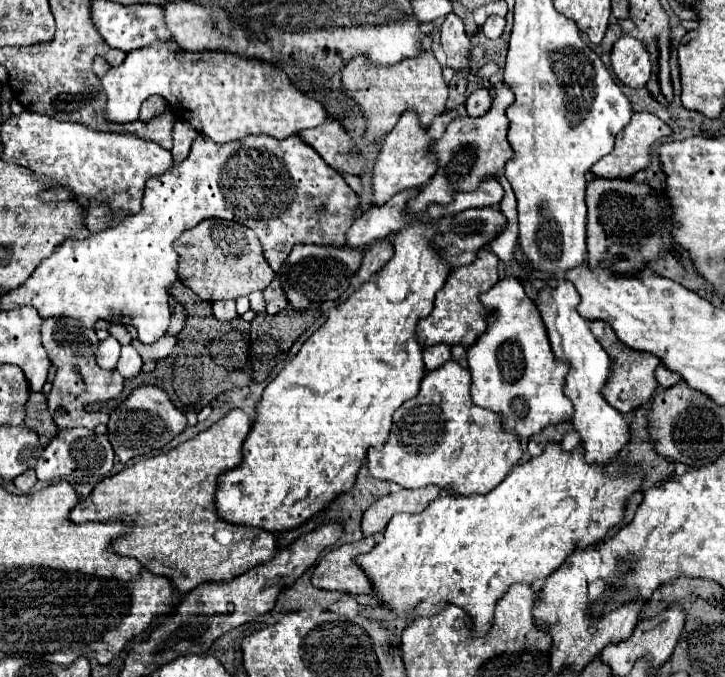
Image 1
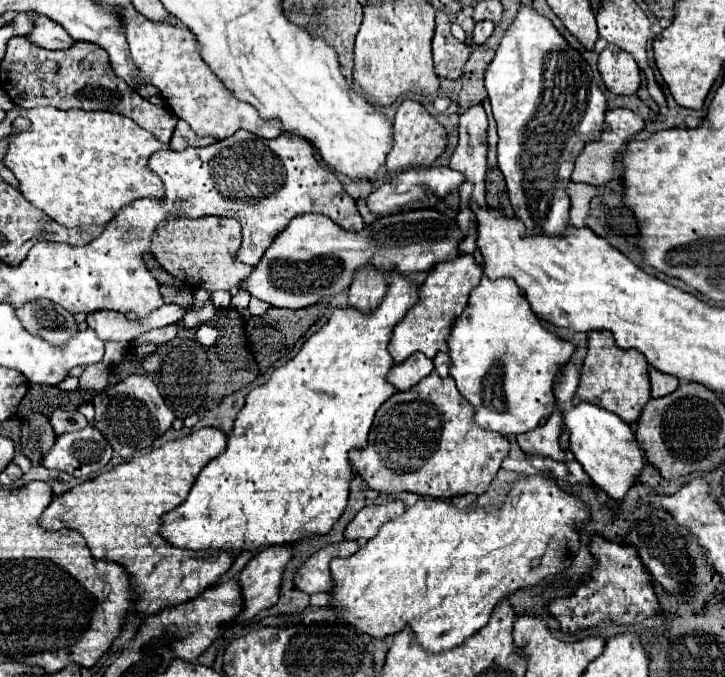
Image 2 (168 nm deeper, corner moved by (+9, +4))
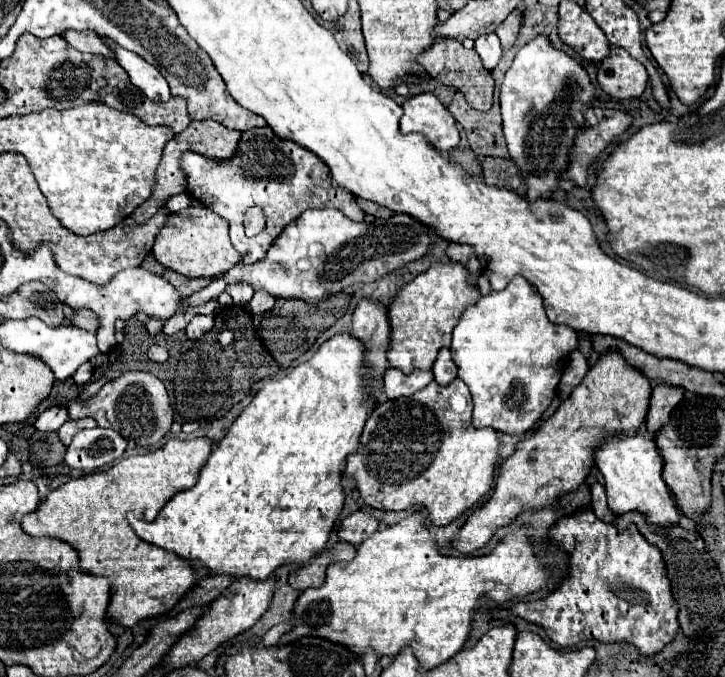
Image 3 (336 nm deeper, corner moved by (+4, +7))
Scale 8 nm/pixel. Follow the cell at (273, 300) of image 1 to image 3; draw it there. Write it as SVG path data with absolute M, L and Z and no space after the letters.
M255 292L253 300L249 302L249 310L253 314L263 314L263 312L271 310L273 304L275 304L275 298L273 296L269 296L267 292Z

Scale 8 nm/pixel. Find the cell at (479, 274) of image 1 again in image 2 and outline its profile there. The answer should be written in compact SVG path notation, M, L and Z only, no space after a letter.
M458 255L454 261L444 261L432 267L428 277L420 285L420 301L416 301L416 307L412 307L412 311L408 311L408 315L404 315L404 319L398 323L388 345L388 351L396 365L418 351L430 359L438 351L448 351L446 335L450 333L456 317L464 311L468 295L474 287L478 287L480 277L482 269L474 263L472 255Z

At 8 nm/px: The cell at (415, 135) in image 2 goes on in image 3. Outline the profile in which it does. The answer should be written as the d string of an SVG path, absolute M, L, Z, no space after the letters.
M417 94L405 100L399 130L421 132L439 152L451 152L459 144L459 130L451 112L431 94Z

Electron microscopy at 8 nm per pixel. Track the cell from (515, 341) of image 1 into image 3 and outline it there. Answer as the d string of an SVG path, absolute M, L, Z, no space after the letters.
M515 276L507 288L499 292L491 290L477 304L469 306L453 330L451 354L457 366L457 376L469 386L473 396L473 426L491 426L513 436L529 430L551 404L563 376L565 360L573 350L577 350L575 330L547 320L543 300L523 276Z

